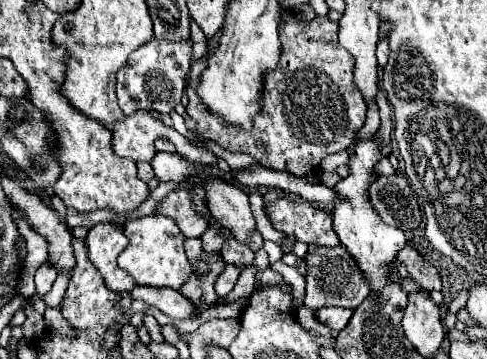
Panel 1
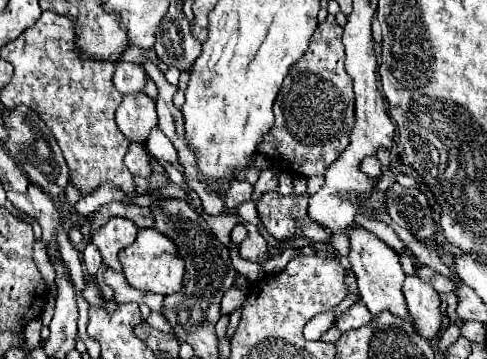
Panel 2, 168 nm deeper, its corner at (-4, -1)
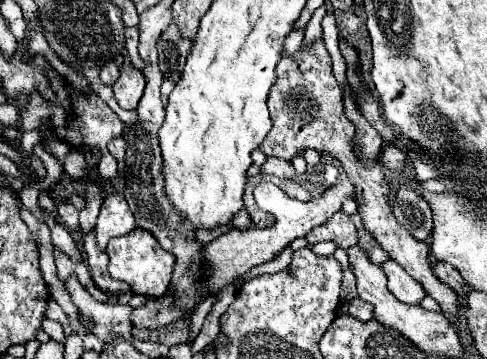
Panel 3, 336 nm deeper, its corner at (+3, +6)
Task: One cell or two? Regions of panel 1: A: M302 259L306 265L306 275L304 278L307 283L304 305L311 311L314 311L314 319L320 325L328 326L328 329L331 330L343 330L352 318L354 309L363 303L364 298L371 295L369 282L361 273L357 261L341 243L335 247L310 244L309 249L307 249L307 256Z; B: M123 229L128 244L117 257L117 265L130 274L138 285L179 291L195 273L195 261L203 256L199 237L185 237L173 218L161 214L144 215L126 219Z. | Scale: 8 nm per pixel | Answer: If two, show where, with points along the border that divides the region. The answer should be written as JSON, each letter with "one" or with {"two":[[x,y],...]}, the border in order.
{"A":{"two":[[353,309],[339,306],[324,306],[314,311]]},"B":{"two":[[186,237],[183,247],[194,272]]}}

